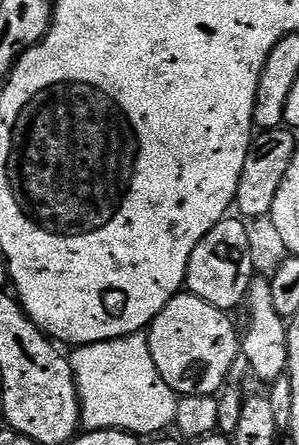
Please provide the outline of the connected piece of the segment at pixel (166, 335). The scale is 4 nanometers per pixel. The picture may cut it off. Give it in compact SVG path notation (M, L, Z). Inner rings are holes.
M176 294L147 328L151 360L159 368L159 376L179 396L216 395L230 381L229 373L239 362L239 330L233 327L228 313L199 296Z

